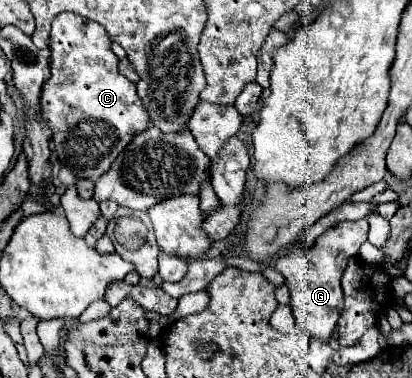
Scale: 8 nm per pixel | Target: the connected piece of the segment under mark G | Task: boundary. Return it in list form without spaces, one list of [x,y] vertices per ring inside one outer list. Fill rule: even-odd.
[[[362,218],[356,222],[340,222],[328,228],[310,248],[294,250],[292,254],[272,262],[272,266],[286,278],[286,286],[290,288],[292,296],[290,308],[296,318],[296,324],[304,328],[310,336],[322,340],[324,344],[332,340],[336,322],[342,314],[344,292],[340,286],[340,278],[344,274],[348,258],[358,254],[366,238],[368,238],[368,220]]]

